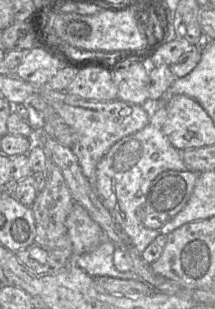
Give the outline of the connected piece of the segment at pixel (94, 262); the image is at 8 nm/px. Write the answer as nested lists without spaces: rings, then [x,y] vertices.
[[[106,238],[92,252],[80,256],[74,256],[72,248],[72,262],[83,269],[92,277],[109,276],[125,280],[140,280],[135,271],[120,272],[113,263],[116,245]]]

